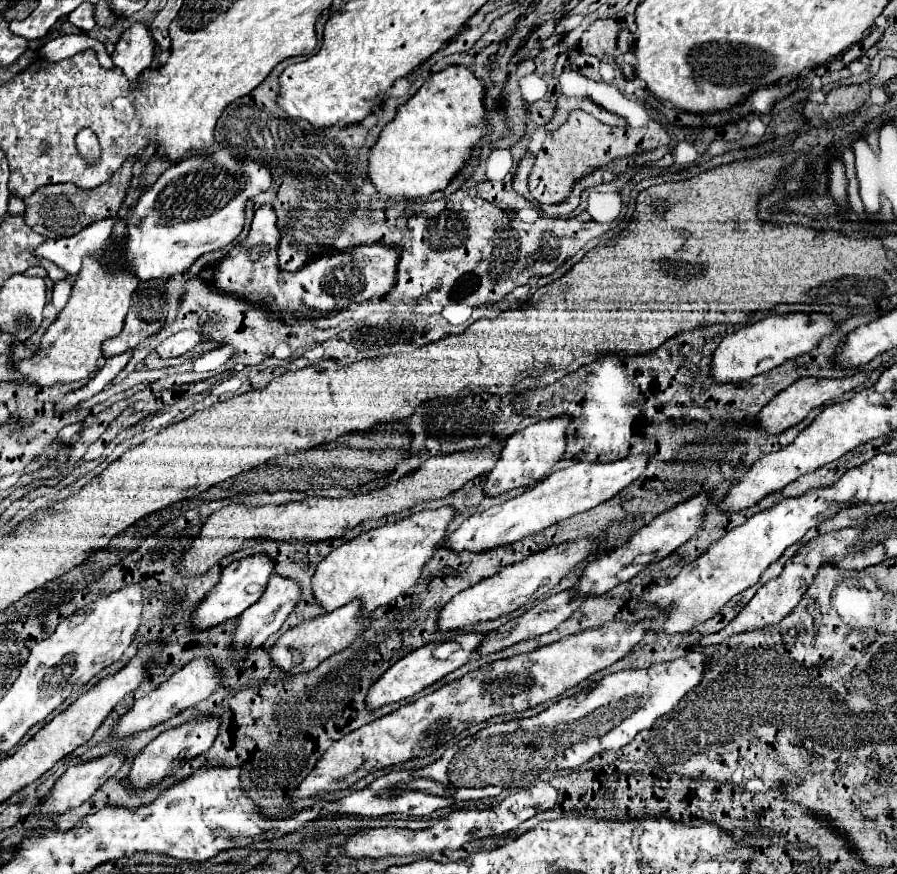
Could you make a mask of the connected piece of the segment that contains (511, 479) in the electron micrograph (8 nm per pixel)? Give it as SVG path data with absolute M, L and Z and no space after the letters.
M554 417L554 419L546 419L546 421L538 421L536 425L530 425L518 433L514 433L504 449L500 451L500 459L498 463L492 467L492 471L486 473L486 481L484 481L484 493L488 497L496 497L504 491L510 491L514 487L532 487L534 483L538 483L540 479L544 479L548 475L548 471L562 459L562 453L566 449L566 437L564 431L570 425L570 417Z

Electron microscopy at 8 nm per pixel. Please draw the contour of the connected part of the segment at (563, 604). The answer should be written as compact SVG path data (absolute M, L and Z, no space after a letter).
M568 591L550 595L544 601L534 603L520 617L510 619L506 625L502 625L496 631L490 631L482 639L480 647L476 649L476 657L484 657L488 653L502 651L514 643L550 633L562 621L566 621L580 605L582 605L582 601L572 601L572 605L568 605Z

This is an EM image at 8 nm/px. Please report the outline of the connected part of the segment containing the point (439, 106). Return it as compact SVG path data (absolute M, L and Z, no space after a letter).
M450 65L440 73L432 73L418 93L406 105L398 107L396 119L382 129L376 145L370 151L370 179L378 191L378 197L384 201L392 197L414 199L428 197L434 191L444 191L456 173L470 161L476 143L490 133L484 97L486 89L482 81L476 79L468 67Z

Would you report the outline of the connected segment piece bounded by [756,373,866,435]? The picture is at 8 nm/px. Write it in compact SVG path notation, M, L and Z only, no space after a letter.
M856 373L854 377L844 377L844 379L816 379L816 377L802 377L800 381L792 383L788 389L784 389L784 393L778 393L756 417L756 427L760 431L766 431L768 435L780 435L786 429L798 425L806 413L810 413L812 409L818 409L838 397L842 397L844 393L856 389L858 385L862 385L866 381L866 373Z

